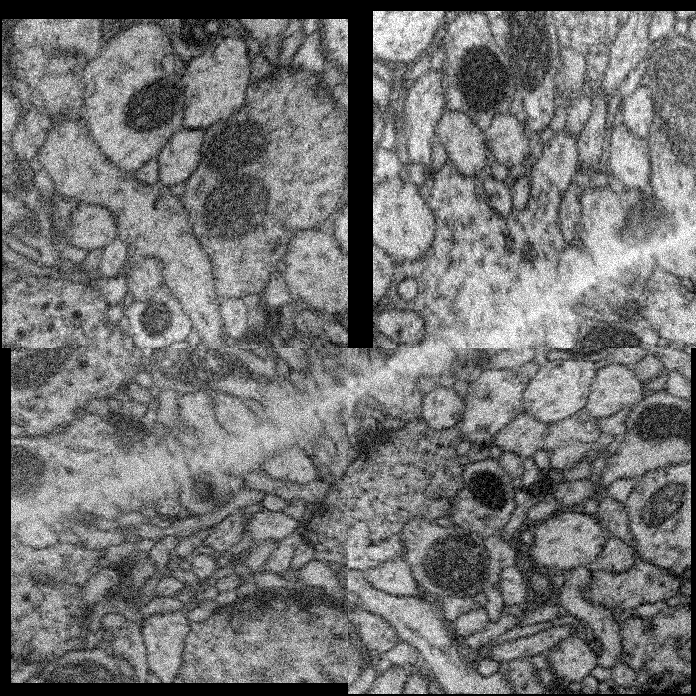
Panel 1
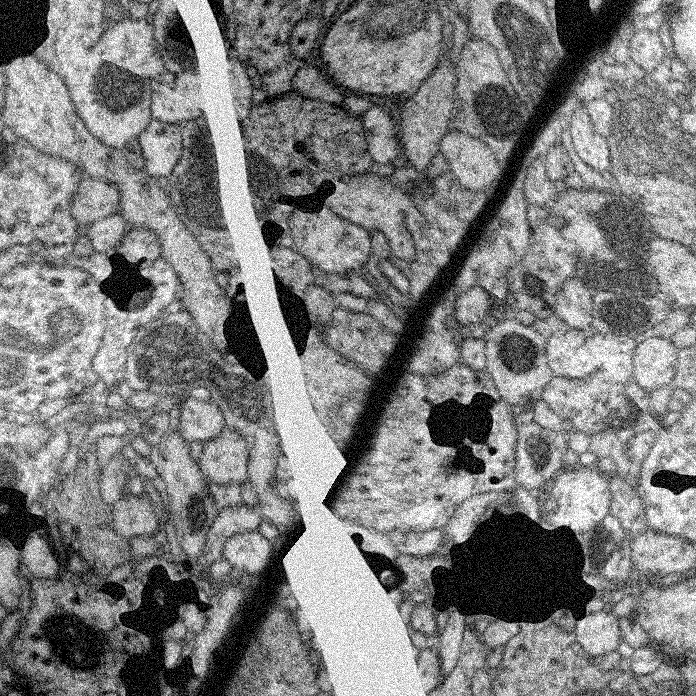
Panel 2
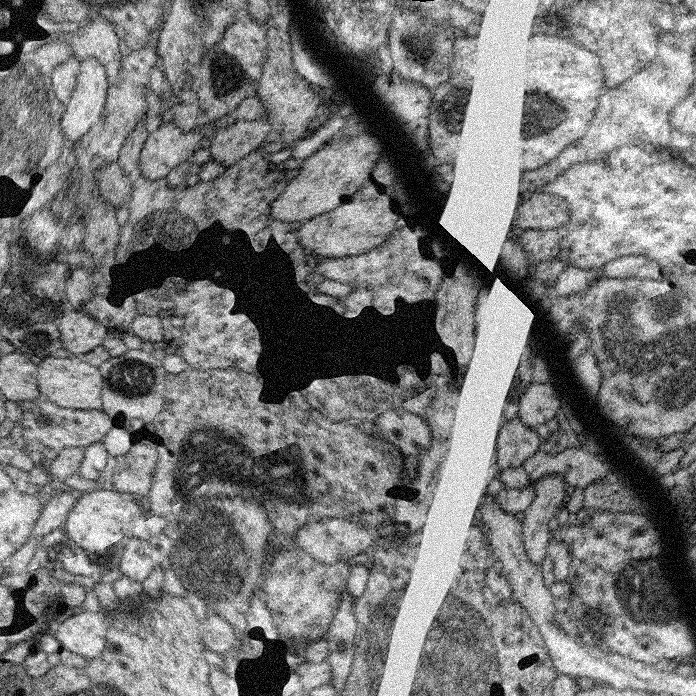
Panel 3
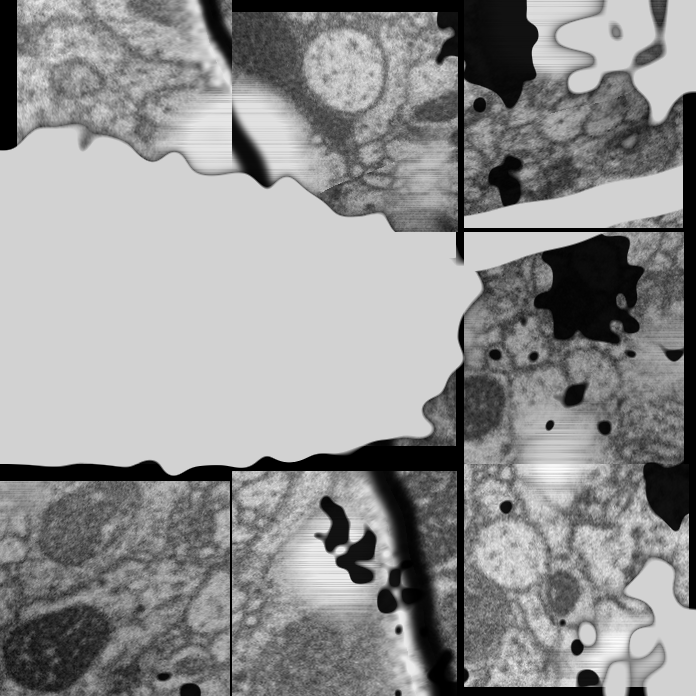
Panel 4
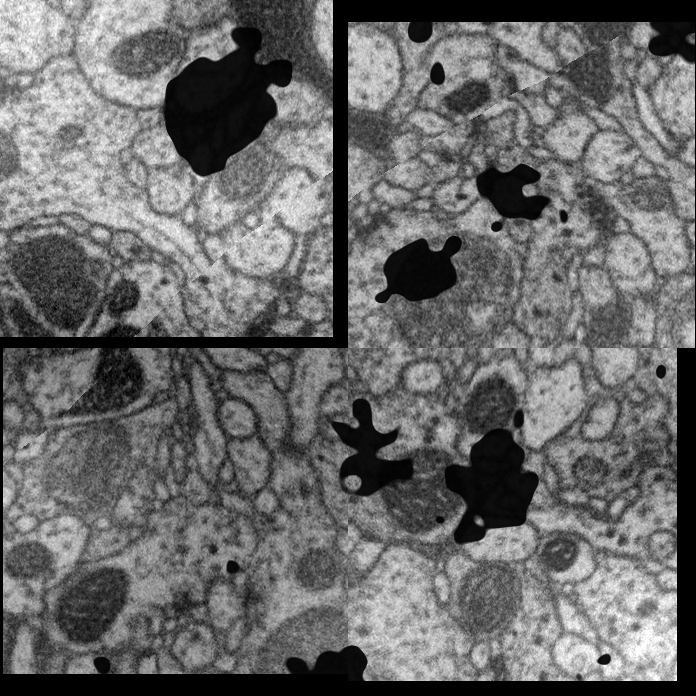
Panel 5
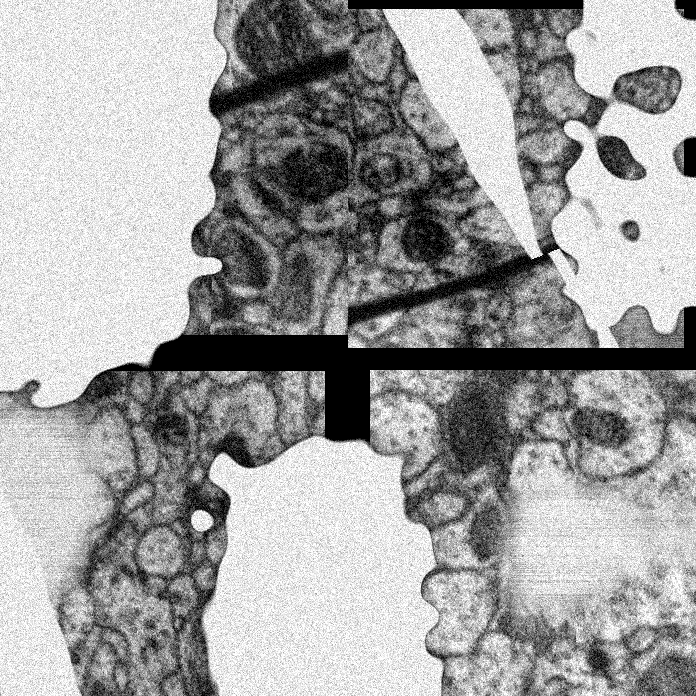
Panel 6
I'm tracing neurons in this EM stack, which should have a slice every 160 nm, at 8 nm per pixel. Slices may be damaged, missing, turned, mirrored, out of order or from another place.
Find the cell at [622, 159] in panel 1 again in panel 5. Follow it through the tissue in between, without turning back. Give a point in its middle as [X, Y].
[565, 137]

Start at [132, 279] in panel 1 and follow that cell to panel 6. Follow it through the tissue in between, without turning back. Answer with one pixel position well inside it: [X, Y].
[564, 608]

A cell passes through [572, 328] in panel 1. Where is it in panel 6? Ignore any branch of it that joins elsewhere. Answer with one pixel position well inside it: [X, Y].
[488, 24]

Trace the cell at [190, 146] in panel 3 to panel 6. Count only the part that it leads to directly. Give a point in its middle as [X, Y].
[162, 553]

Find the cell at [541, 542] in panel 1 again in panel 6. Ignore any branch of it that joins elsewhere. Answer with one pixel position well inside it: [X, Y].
[539, 210]

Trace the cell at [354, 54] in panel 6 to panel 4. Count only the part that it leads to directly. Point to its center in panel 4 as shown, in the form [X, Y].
[593, 376]

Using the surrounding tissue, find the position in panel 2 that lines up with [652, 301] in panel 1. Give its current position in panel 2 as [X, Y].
[656, 271]

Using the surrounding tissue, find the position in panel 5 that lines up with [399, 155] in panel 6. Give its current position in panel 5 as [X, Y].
[585, 459]

